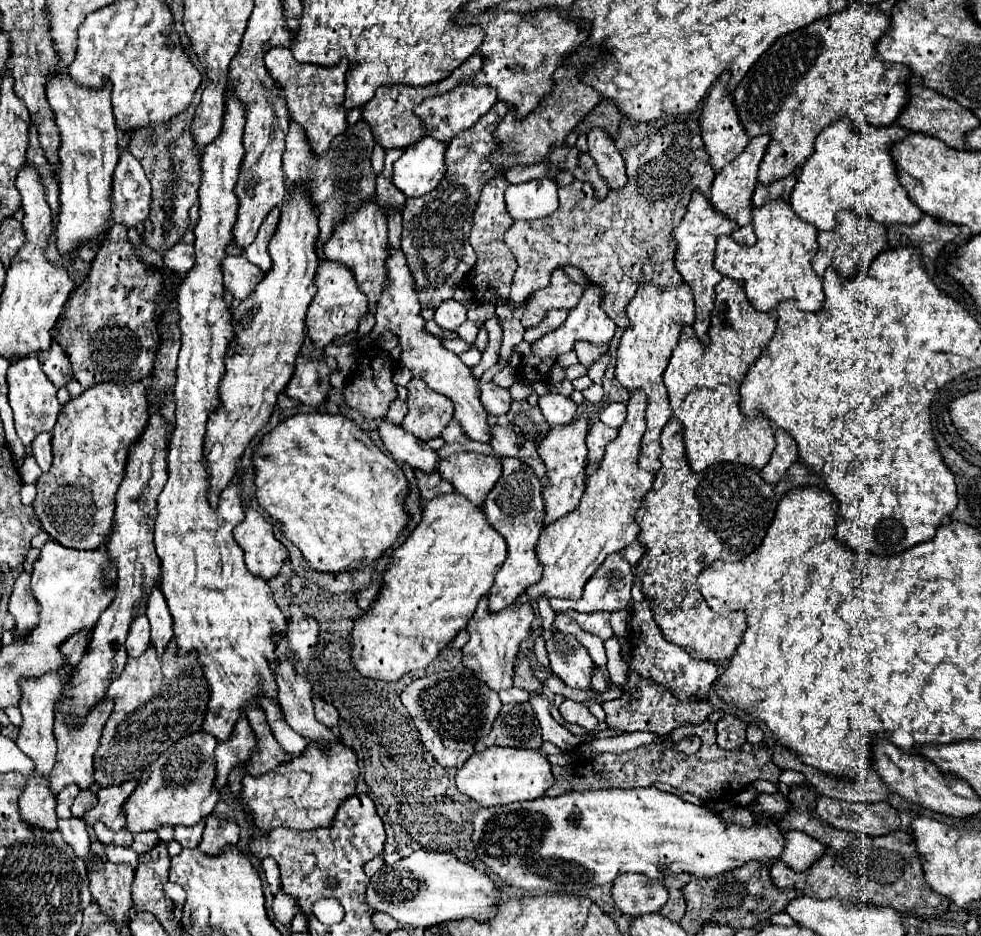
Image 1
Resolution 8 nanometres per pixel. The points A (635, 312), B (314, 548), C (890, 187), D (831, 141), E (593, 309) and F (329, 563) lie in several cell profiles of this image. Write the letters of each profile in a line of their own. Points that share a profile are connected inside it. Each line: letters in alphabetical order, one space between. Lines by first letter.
A
B F
C D
E

